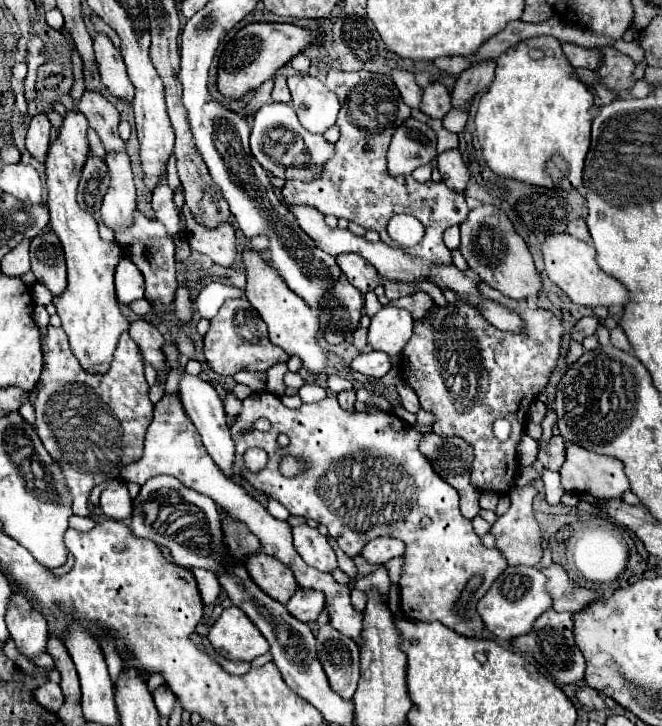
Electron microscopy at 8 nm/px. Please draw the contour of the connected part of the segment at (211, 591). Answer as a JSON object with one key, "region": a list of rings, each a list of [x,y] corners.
{"region":[[[196,568],[192,572],[194,572],[194,578],[198,582],[198,590],[200,590],[200,596],[202,596],[204,604],[212,604],[220,594],[220,584],[218,584],[216,576],[202,570],[202,568]]]}

